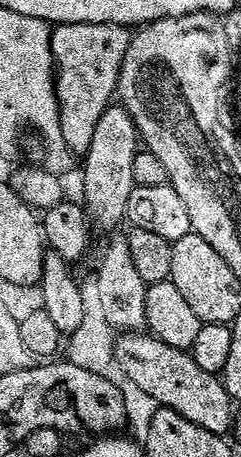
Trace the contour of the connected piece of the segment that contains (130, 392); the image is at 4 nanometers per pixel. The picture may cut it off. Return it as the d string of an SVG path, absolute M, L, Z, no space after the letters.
M97 306L89 307L84 320L80 322L80 327L74 329L68 336L66 358L67 361L76 364L77 367L85 368L88 372L95 372L98 376L103 376L104 379L111 380L112 384L116 384L117 388L120 389L121 398L124 400L127 427L132 428L135 435L144 438L147 434L148 425L152 422L152 417L158 411L158 401L153 399L148 392L137 387L132 380L129 380L119 361L115 358L115 337L114 329L108 324L102 310Z

